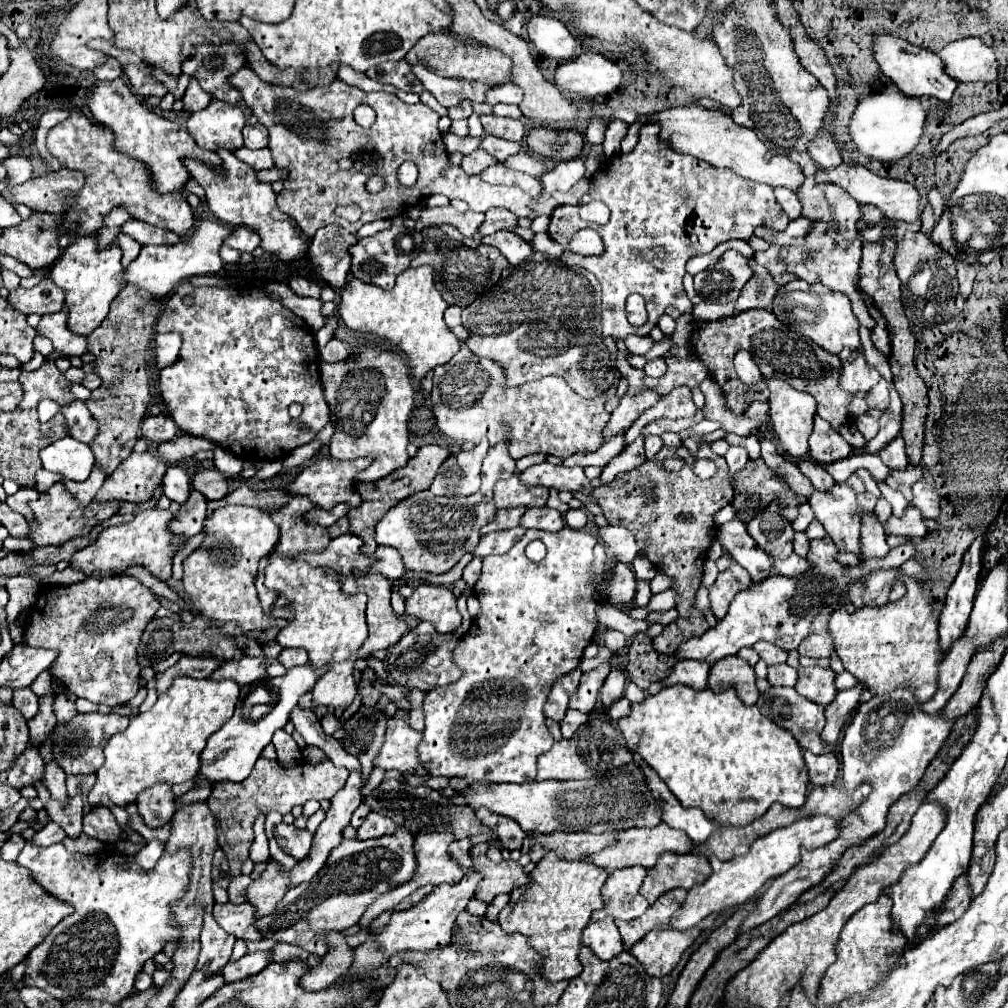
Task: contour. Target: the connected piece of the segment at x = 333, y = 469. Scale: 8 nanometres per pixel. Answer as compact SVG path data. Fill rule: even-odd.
M357 458L357 460L347 460L347 462L339 462L339 460L321 460L321 462L315 462L307 468L303 468L295 480L289 484L289 490L293 494L303 494L303 496L309 496L313 504L317 504L319 508L323 510L329 510L341 502L349 504L351 508L355 506L361 506L361 496L357 494L357 488L355 488L355 474L365 470L369 464L373 462L373 458Z

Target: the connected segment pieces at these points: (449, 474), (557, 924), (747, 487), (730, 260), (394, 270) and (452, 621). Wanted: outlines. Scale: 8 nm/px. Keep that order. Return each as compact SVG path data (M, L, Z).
M489 442L477 444L473 450L451 454L439 468L431 492L437 496L469 496L479 490L481 462L489 452Z
M547 852L535 866L535 870L529 874L529 882L517 890L513 890L509 904L499 912L499 924L501 928L511 932L521 932L529 938L531 946L541 954L543 958L543 976L551 982L559 980L571 980L577 974L581 974L581 962L579 962L579 950L581 950L581 934L587 926L593 910L603 908L601 888L605 880L609 878L609 870L595 866L587 860L563 860L557 856L557 852Z
M761 458L761 466L757 462L749 462L741 472L735 474L735 498L733 508L739 514L751 514L763 506L767 506L773 498L779 498L783 506L805 502L803 496L797 496L783 478L773 474L773 470Z
M727 250L715 266L695 276L695 290L707 302L735 302L751 276L749 258Z
M393 226L349 248L351 274L363 282L377 284L383 290L395 286L395 278L409 268L411 256L397 246L397 240L405 234L405 228Z
M419 582L413 588L411 598L405 600L405 614L413 614L419 620L431 622L441 634L455 632L461 626L455 594L449 588L437 584Z

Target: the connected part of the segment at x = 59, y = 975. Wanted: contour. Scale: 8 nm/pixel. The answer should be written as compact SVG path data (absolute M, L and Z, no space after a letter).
M27 840L25 848L17 858L19 866L29 868L35 882L39 882L49 894L57 896L63 902L69 902L75 912L61 920L49 936L37 944L27 956L27 986L37 986L51 994L57 1000L73 1000L73 998L97 998L107 1002L121 1002L131 990L137 972L143 970L143 964L159 954L167 942L179 940L181 930L173 924L171 906L175 900L185 896L185 890L191 882L193 860L189 848L179 848L175 852L163 852L157 866L145 870L139 866L135 856L125 854L81 854L69 852L61 842L51 846L37 846Z

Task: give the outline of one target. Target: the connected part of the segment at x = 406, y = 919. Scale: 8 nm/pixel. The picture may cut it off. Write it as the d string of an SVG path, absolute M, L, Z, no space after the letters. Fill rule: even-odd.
M469 870L461 878L461 882L457 882L453 886L447 886L447 884L437 886L419 904L415 904L415 906L411 906L411 908L403 910L403 912L393 912L391 922L379 934L371 934L365 944L361 944L361 946L355 948L355 962L349 968L347 976L349 978L359 978L359 974L379 968L383 962L389 960L391 954L401 952L405 948L427 950L427 948L447 946L451 942L451 928L453 928L459 912L463 912L465 906L469 904L469 900L473 898L479 882L481 882L481 874L477 874L475 870Z

